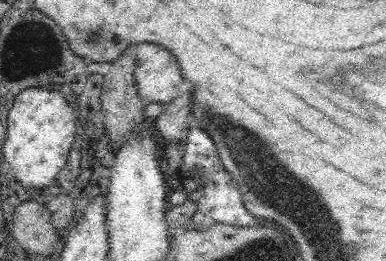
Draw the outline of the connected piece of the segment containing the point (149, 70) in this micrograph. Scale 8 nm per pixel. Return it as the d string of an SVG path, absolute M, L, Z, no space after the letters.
M138 44L133 51L136 59L134 80L142 104L170 102L183 83L176 58L156 44Z

